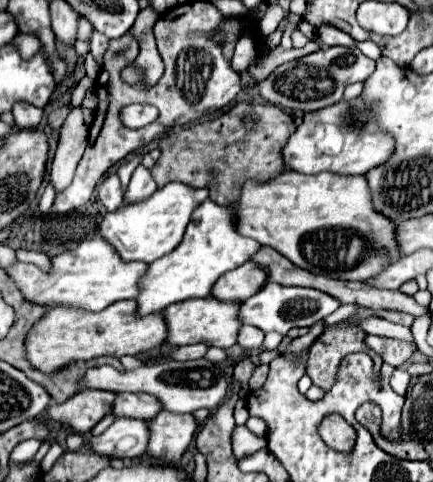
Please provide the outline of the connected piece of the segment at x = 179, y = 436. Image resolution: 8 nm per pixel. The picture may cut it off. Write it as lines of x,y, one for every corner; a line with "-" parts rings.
160,412
150,422
150,444
148,452
164,458
168,464
178,464
190,440
200,428
194,414
170,414

